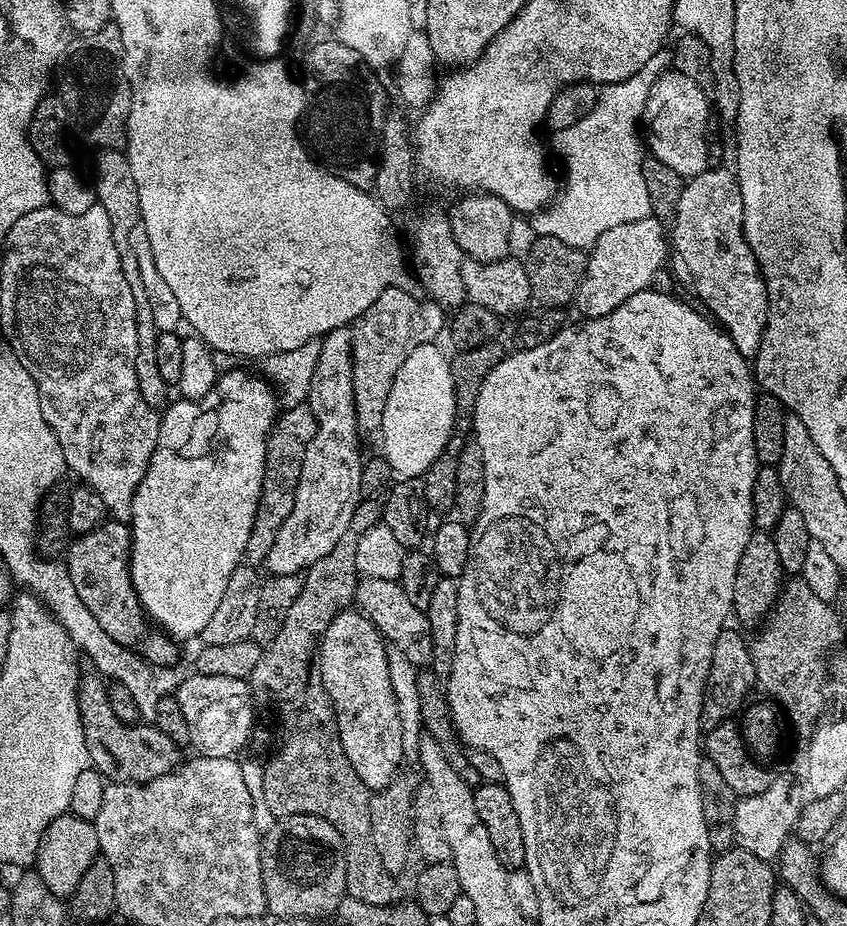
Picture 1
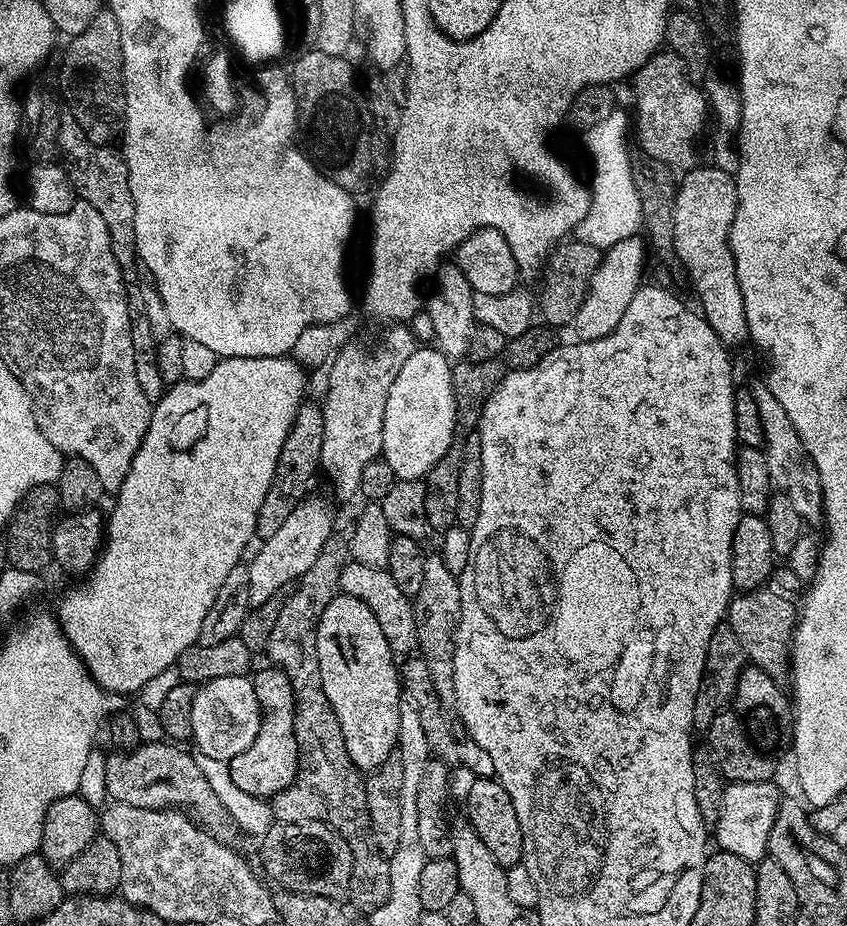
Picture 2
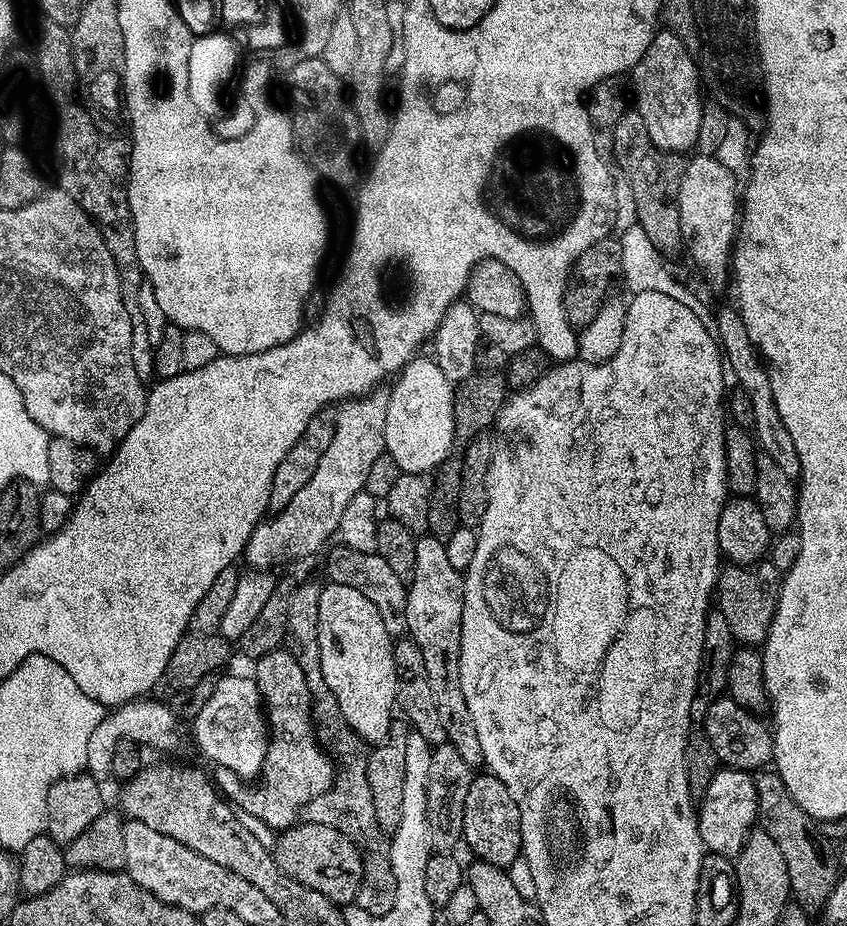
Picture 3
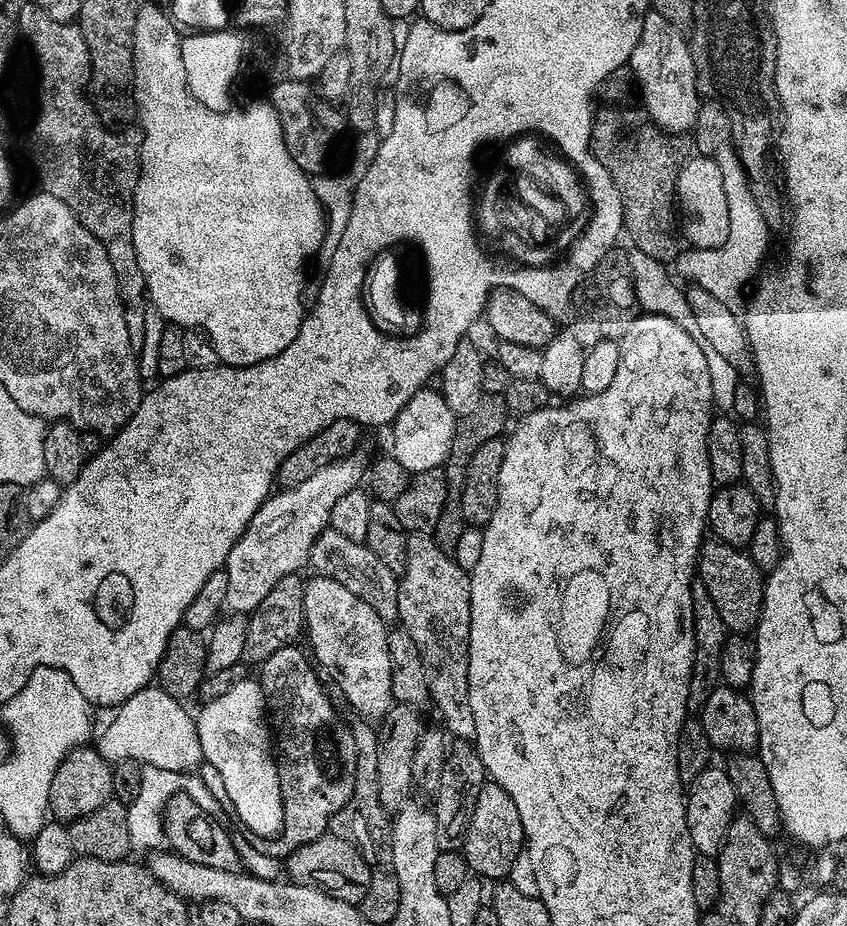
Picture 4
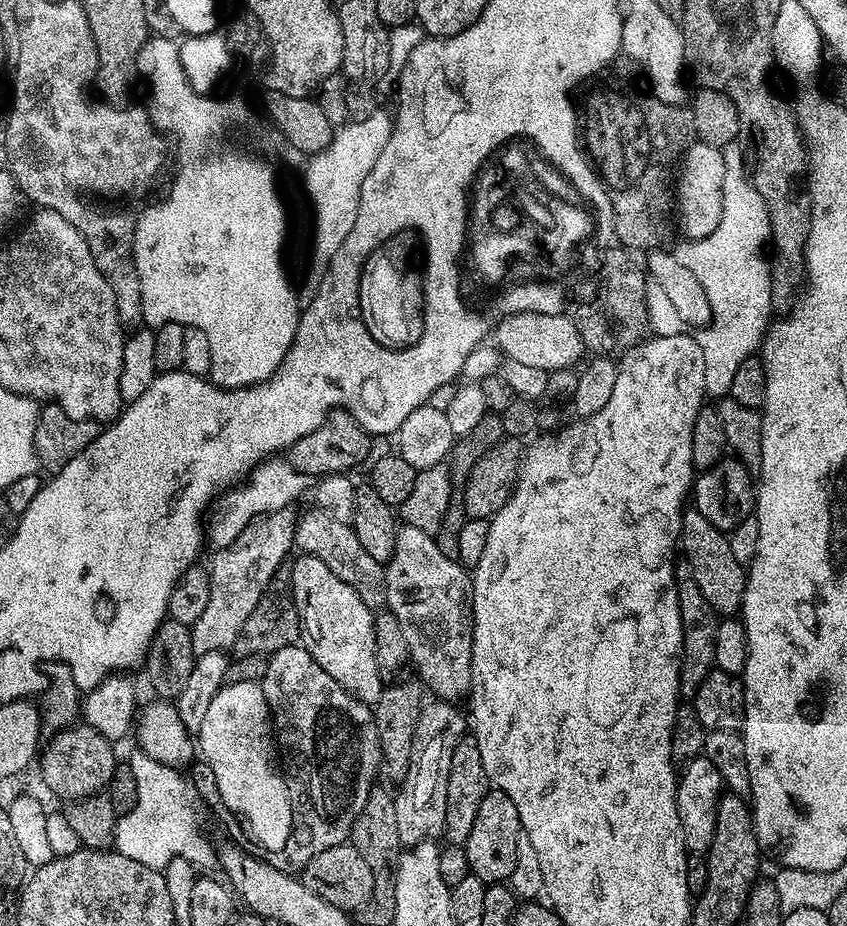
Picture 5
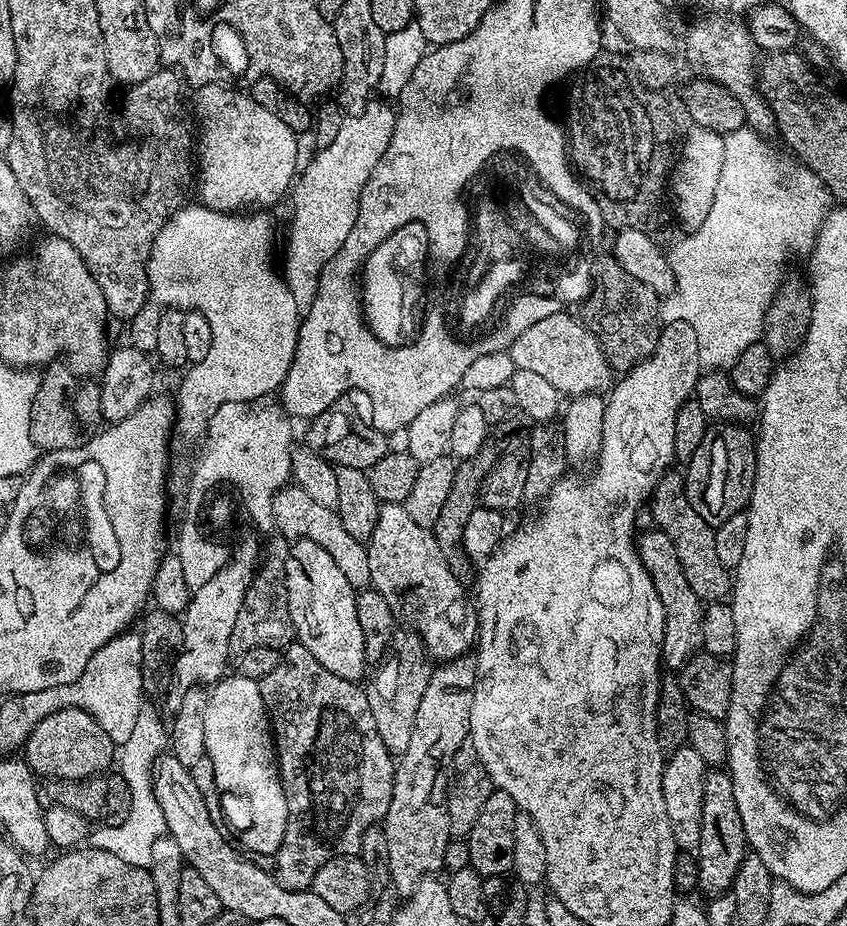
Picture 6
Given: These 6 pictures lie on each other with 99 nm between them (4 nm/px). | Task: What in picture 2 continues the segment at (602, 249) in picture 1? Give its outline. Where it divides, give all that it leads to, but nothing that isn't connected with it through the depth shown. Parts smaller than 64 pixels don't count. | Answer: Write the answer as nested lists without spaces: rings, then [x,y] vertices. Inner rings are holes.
[[[637,235],[630,236],[605,249],[601,255],[600,265],[591,279],[587,296],[583,299],[582,306],[572,323],[572,328],[576,330],[580,340],[597,340],[605,337],[606,334],[613,332],[614,327],[618,326],[622,316],[626,314],[631,299],[643,283],[644,258],[646,254],[648,255],[648,250],[640,239],[643,242]]]

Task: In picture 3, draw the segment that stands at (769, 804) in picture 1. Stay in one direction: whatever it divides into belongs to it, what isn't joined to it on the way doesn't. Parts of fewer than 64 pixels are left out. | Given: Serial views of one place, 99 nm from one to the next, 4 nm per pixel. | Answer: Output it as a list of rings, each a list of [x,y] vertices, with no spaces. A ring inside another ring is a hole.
[[[721,767],[712,781],[703,789],[704,801],[699,801],[696,825],[700,831],[700,843],[709,853],[734,858],[742,850],[748,833],[753,831],[758,817],[756,781],[749,773],[737,768]]]

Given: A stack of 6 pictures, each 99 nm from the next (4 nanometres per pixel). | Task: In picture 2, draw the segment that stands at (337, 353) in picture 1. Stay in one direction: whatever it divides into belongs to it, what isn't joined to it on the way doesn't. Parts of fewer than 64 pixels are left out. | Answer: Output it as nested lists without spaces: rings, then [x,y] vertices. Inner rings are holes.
[[[315,494],[305,498],[290,514],[290,518],[286,518],[286,523],[269,540],[259,545],[261,548],[257,550],[256,557],[247,561],[250,574],[249,605],[255,606],[273,599],[299,580],[302,574],[306,574],[314,558],[318,558],[322,551],[322,546],[326,546],[326,538],[330,538],[333,530],[331,506],[326,501],[319,500]]]

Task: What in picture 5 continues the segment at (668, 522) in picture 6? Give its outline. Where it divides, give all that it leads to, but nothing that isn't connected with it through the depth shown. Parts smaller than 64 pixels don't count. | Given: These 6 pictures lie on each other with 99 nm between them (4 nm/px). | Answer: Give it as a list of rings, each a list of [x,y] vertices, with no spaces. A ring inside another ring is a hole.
[[[688,510],[680,523],[678,548],[682,556],[684,552],[684,560],[688,563],[687,575],[691,576],[698,590],[702,590],[702,598],[706,598],[706,602],[710,602],[712,609],[721,617],[735,617],[740,611],[746,568],[741,557],[732,549],[731,539],[714,526],[714,522],[706,522],[700,512]]]

